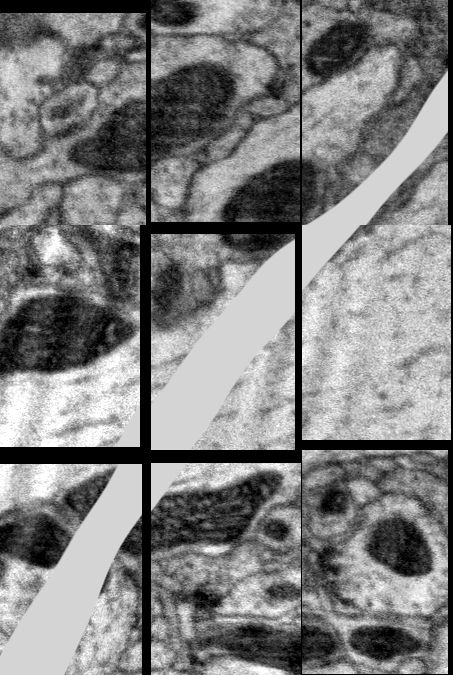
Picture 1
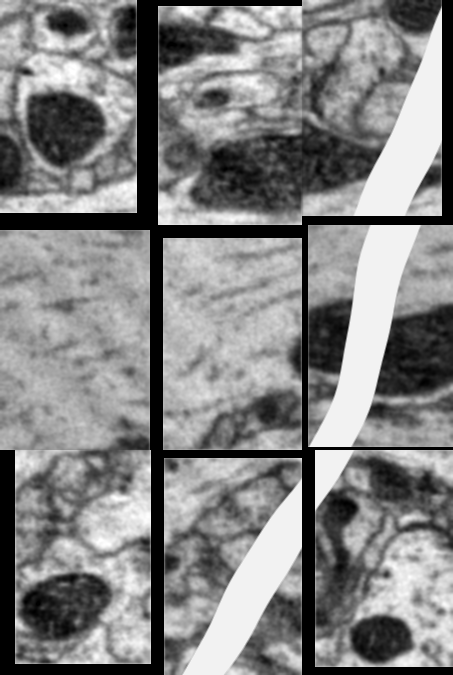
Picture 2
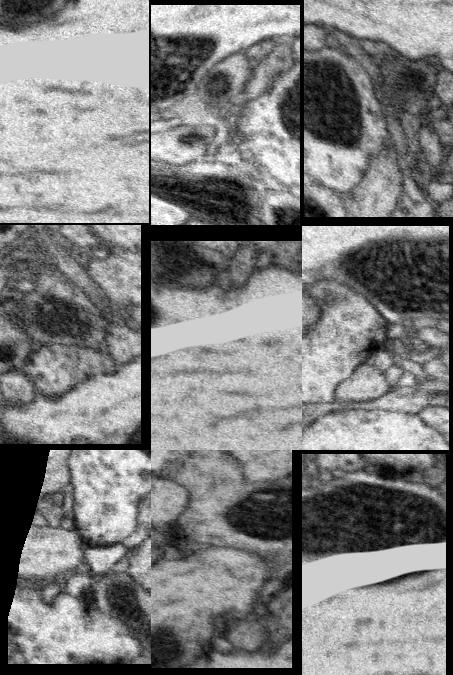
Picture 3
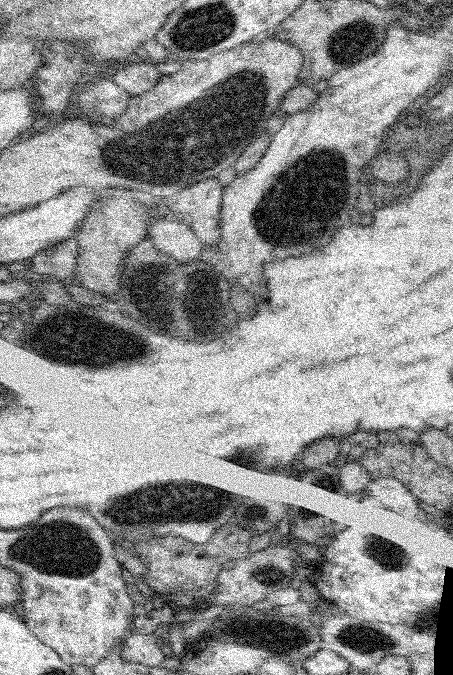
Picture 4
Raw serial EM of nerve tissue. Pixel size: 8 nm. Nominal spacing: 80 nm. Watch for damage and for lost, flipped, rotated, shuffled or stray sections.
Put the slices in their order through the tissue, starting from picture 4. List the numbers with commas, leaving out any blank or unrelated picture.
4, 1, 3, 2

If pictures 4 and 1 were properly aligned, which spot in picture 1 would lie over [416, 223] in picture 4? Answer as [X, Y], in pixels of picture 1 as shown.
[414, 231]

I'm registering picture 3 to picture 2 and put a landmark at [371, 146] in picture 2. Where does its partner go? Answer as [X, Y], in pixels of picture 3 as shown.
[329, 279]

